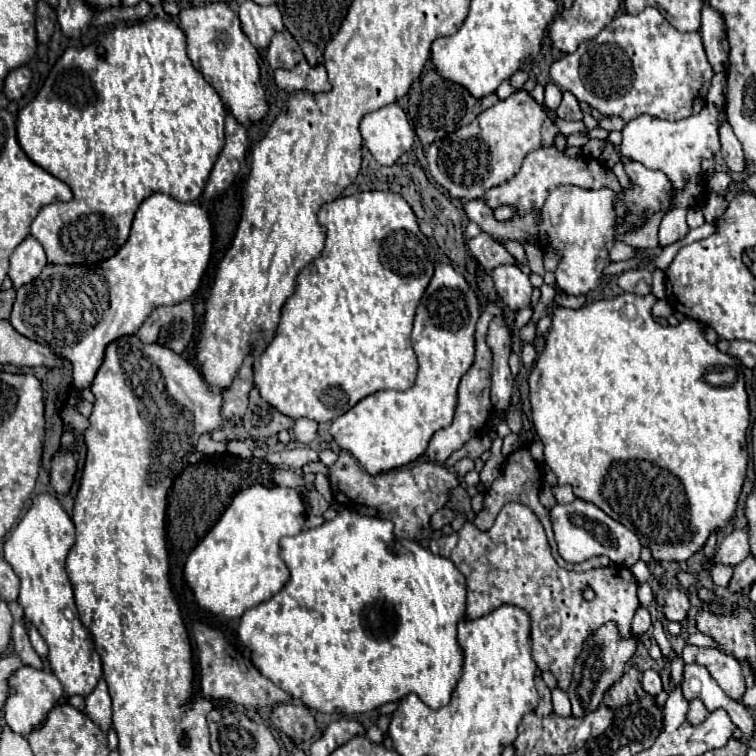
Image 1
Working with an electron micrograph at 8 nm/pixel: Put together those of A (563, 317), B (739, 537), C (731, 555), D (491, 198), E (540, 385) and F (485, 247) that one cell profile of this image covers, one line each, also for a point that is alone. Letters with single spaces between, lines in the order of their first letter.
A E
B C
D
F

